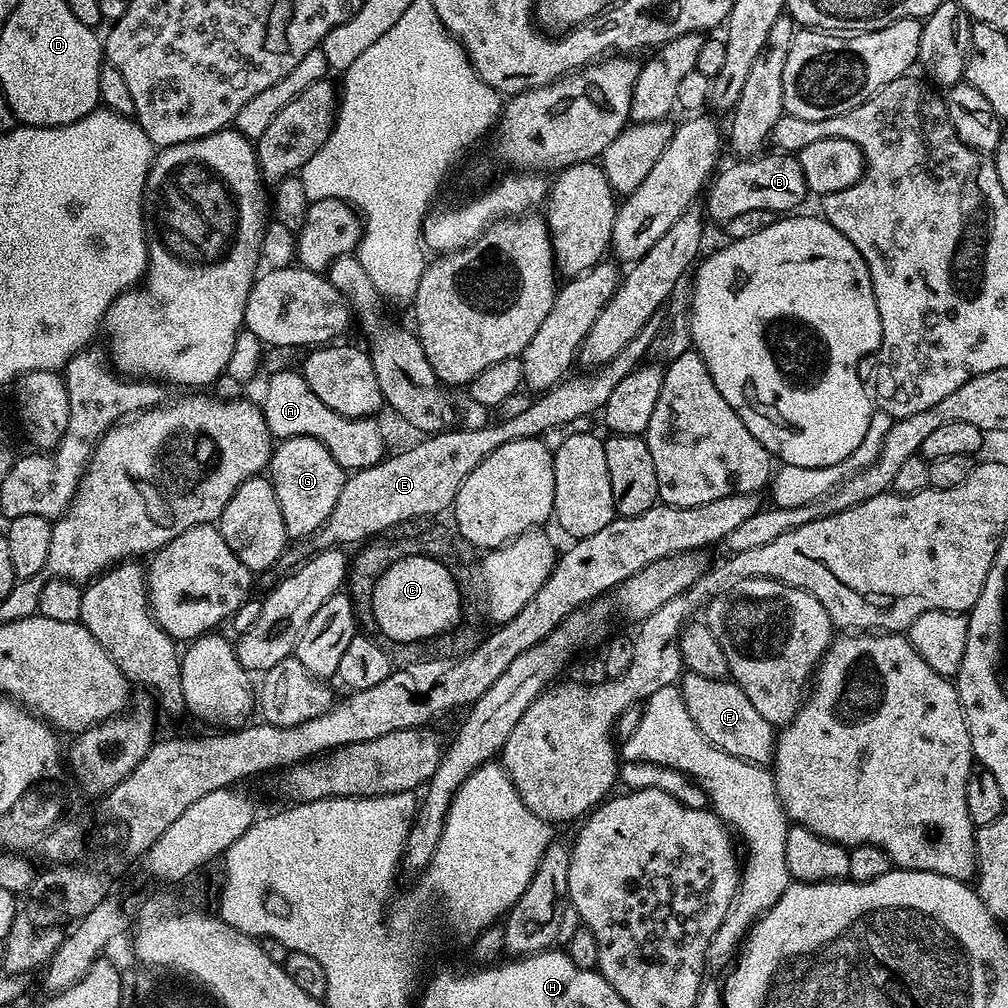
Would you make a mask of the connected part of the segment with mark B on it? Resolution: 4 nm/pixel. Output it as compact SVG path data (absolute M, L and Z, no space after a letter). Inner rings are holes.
M792 154L768 155L737 159L737 164L732 164L729 168L721 167L715 173L706 190L706 216L709 221L726 222L738 214L746 214L746 210L770 210L777 214L788 214L799 209L796 207L804 199L809 199L810 193L799 159Z

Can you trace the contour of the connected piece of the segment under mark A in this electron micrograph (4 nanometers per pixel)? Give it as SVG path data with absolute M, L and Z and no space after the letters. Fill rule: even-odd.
M299 371L274 372L267 379L262 407L266 426L277 441L299 436L318 438L318 442L322 442L326 450L334 454L334 462L338 462L345 470L369 468L385 459L386 447L382 430L375 419L359 420L330 410L330 406L326 406L326 402L322 402L322 398L310 390L306 378Z

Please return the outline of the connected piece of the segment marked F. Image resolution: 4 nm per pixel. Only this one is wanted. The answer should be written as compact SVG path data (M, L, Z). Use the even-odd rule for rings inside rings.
M688 672L678 684L686 710L694 718L696 729L705 736L715 748L721 748L734 758L742 758L751 764L771 765L776 754L774 725L766 722L758 710L754 710L750 698L731 679L715 680L702 674Z

